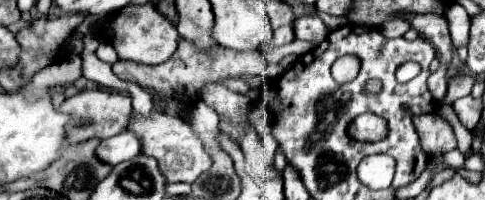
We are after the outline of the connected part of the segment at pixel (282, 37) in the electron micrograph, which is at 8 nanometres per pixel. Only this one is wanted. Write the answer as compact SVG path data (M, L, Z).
M288 23L286 27L280 27L276 29L276 35L274 35L274 45L286 45L286 43L292 43L296 37L294 37L294 23Z

